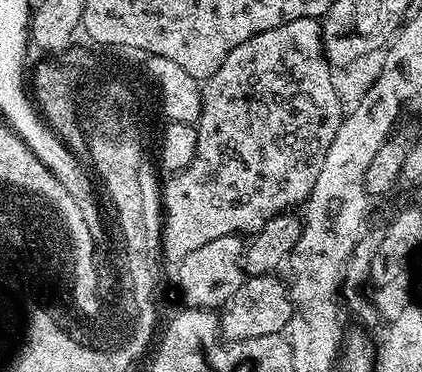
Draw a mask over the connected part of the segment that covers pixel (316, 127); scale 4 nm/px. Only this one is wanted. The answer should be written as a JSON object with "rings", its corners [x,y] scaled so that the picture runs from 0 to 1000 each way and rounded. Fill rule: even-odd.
{"rings":[[[727,46],[633,78],[538,142],[528,175],[474,237],[479,293],[462,328],[462,422],[386,492],[382,669],[393,699],[427,702],[509,637],[597,634],[642,583],[720,548],[746,508],[765,422],[775,422],[813,317],[813,274],[789,199],[791,183],[770,153],[763,65]]]}

